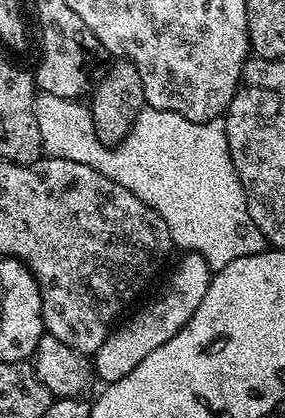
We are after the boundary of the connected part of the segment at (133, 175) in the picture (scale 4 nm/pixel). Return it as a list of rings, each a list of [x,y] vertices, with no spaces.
[[[42,92],[34,97],[34,109],[36,126],[40,126],[42,150],[47,157],[84,162],[100,170],[104,178],[112,178],[112,182],[136,194],[140,202],[152,206],[152,210],[156,210],[160,218],[164,218],[175,249],[182,248],[181,250],[187,253],[202,255],[212,270],[228,266],[228,262],[236,262],[236,258],[248,258],[252,254],[267,251],[264,234],[260,234],[256,222],[252,222],[248,214],[246,195],[236,174],[236,166],[232,166],[226,132],[198,132],[198,128],[194,128],[196,122],[175,112],[165,112],[147,106],[136,118],[130,133],[120,143],[107,146],[102,144],[96,134],[94,119],[85,103],[56,98],[52,94]]]

